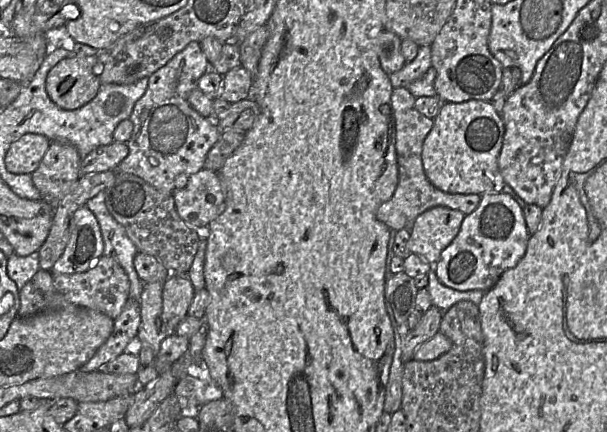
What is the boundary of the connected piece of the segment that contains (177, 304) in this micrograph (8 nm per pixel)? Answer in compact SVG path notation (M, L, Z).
M172 273L162 288L162 319L169 334L185 318L195 294L190 279L184 274Z

